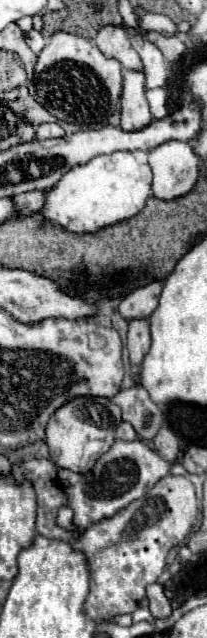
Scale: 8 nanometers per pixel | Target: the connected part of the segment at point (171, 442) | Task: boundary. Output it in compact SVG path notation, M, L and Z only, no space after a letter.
M169 427L159 429L157 437L153 439L153 445L159 451L159 455L163 455L163 459L167 459L169 463L175 463L179 453L179 437Z

